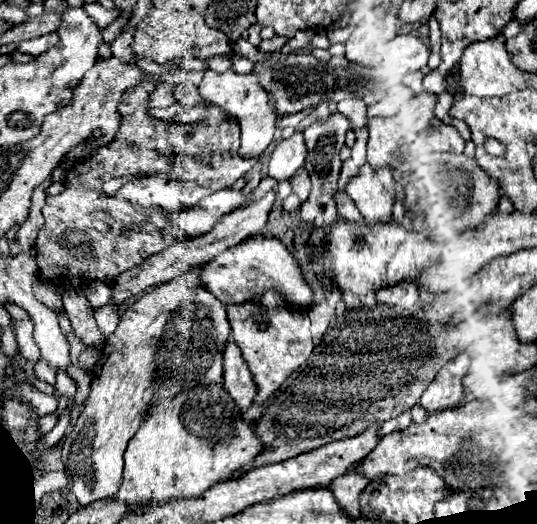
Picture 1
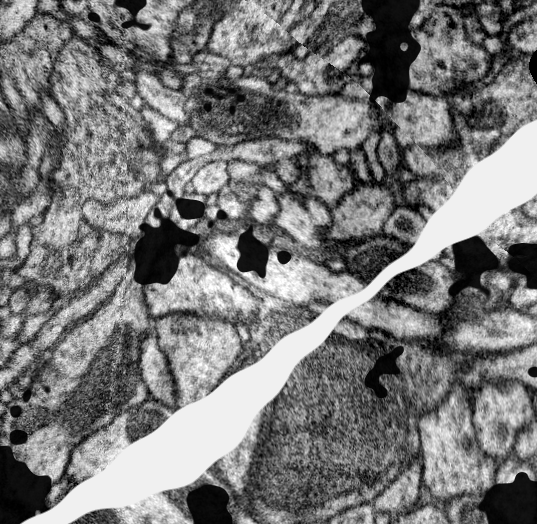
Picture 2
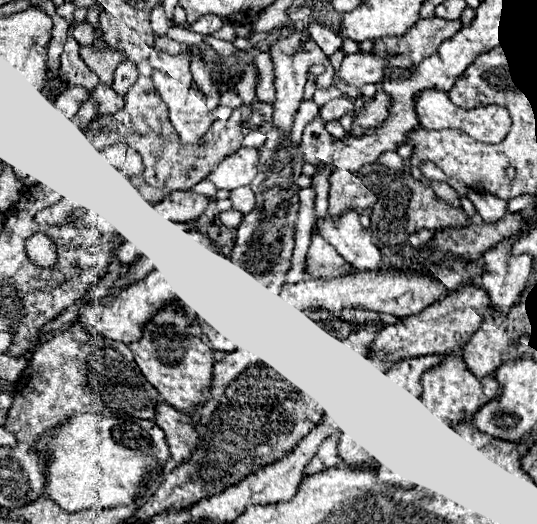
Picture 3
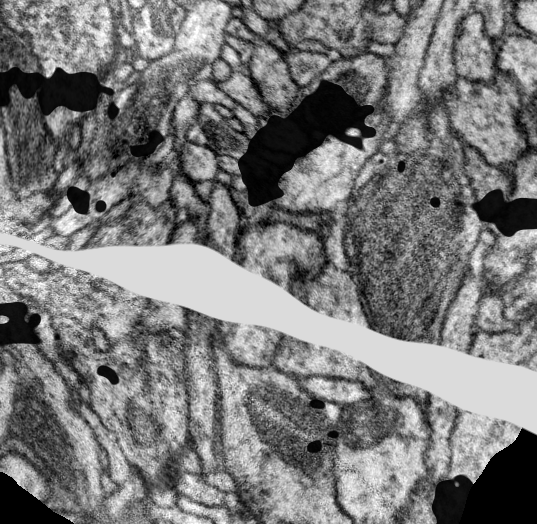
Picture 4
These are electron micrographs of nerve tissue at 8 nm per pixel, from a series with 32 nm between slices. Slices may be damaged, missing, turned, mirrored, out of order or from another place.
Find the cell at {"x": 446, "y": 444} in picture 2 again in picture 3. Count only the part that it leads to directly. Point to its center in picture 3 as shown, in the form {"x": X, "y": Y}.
{"x": 450, "y": 392}

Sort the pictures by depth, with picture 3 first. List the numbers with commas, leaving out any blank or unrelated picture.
3, 1, 4, 2

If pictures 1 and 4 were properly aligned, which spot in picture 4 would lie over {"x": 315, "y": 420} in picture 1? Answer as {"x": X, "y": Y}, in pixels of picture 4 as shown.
{"x": 418, "y": 310}

